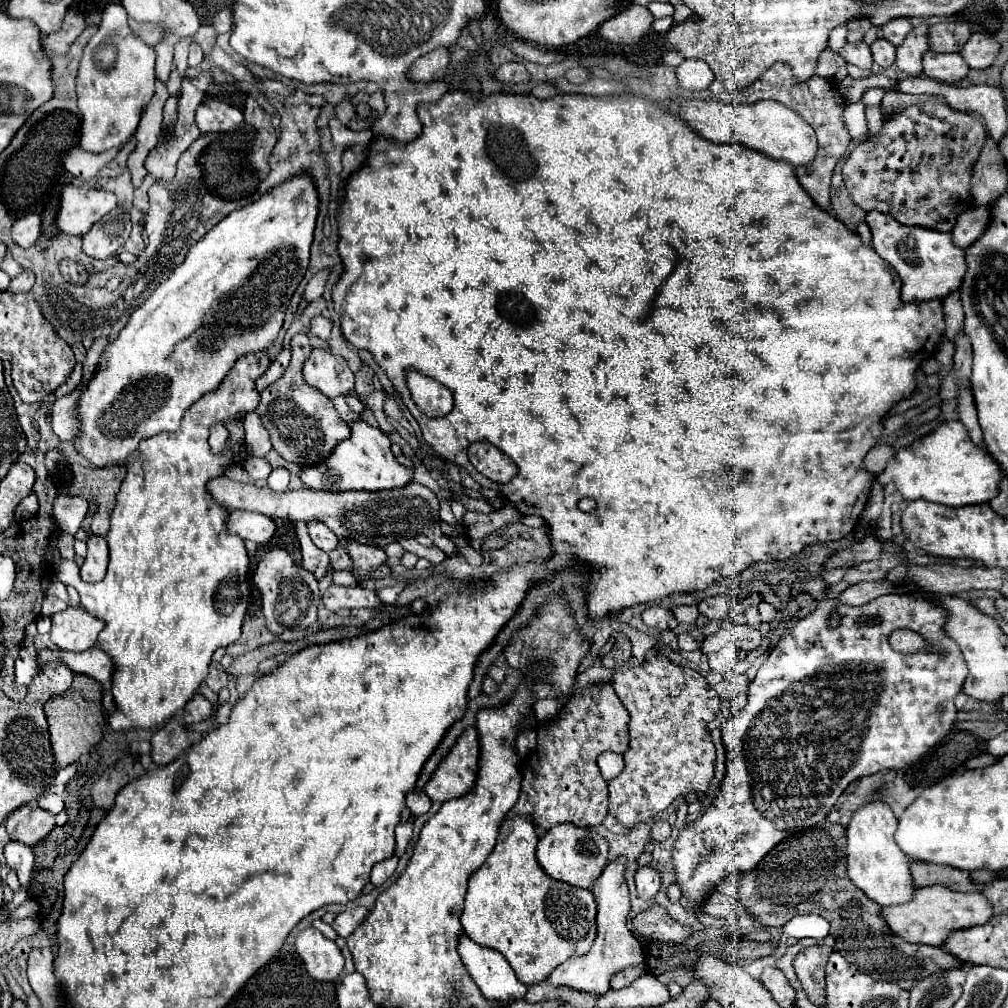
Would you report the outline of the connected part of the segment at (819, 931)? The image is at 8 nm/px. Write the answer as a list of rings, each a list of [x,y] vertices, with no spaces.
[[[808,913],[808,915],[796,915],[782,929],[784,929],[786,935],[796,937],[796,939],[802,939],[802,937],[820,939],[820,937],[828,935],[830,923],[824,917],[816,915],[816,913]]]

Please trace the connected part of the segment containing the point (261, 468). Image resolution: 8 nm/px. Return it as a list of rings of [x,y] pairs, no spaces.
[[[247,457],[244,468],[255,480],[267,479],[272,471],[270,463],[266,459],[258,457]]]

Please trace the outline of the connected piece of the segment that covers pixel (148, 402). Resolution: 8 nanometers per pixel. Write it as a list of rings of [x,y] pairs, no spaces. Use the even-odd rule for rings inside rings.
[[[302,173],[302,175],[294,175],[294,179],[288,179],[276,187],[272,187],[270,191],[266,191],[258,201],[242,207],[242,209],[236,209],[232,211],[228,217],[224,217],[218,225],[214,225],[186,255],[184,263],[180,263],[174,273],[162,283],[156,287],[156,291],[146,299],[146,303],[142,307],[138,307],[136,313],[132,313],[130,321],[126,323],[126,327],[120,331],[120,335],[106,347],[106,351],[102,353],[100,361],[98,361],[98,367],[92,375],[92,379],[84,385],[82,389],[82,397],[80,397],[80,405],[76,407],[76,419],[78,419],[78,429],[80,429],[80,435],[72,439],[74,443],[74,449],[84,457],[88,459],[92,465],[96,467],[110,467],[110,465],[124,465],[126,457],[138,447],[140,441],[148,439],[148,437],[154,437],[162,431],[178,431],[180,429],[180,421],[182,421],[182,415],[184,411],[194,403],[198,401],[198,397],[202,397],[204,393],[208,391],[214,391],[220,381],[224,379],[224,375],[230,371],[230,367],[236,363],[238,357],[246,355],[246,353],[252,353],[252,351],[266,351],[272,341],[276,339],[280,327],[282,327],[282,321],[284,321],[284,311],[286,311],[286,305],[296,289],[296,285],[302,281],[306,269],[308,269],[308,251],[310,251],[310,245],[312,245],[312,239],[314,239],[314,227],[316,227],[316,217],[318,217],[318,191],[316,191],[316,185],[312,181],[310,175]]]

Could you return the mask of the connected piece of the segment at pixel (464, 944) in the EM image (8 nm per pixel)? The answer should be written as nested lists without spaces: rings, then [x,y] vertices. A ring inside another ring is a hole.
[[[462,935],[458,953],[470,977],[480,987],[486,999],[500,1001],[504,1003],[502,1007],[508,1007],[508,1003],[524,999],[528,991],[526,985],[522,985],[516,979],[514,971],[510,969],[510,963],[498,951],[480,947],[474,941],[470,941],[466,935]]]

